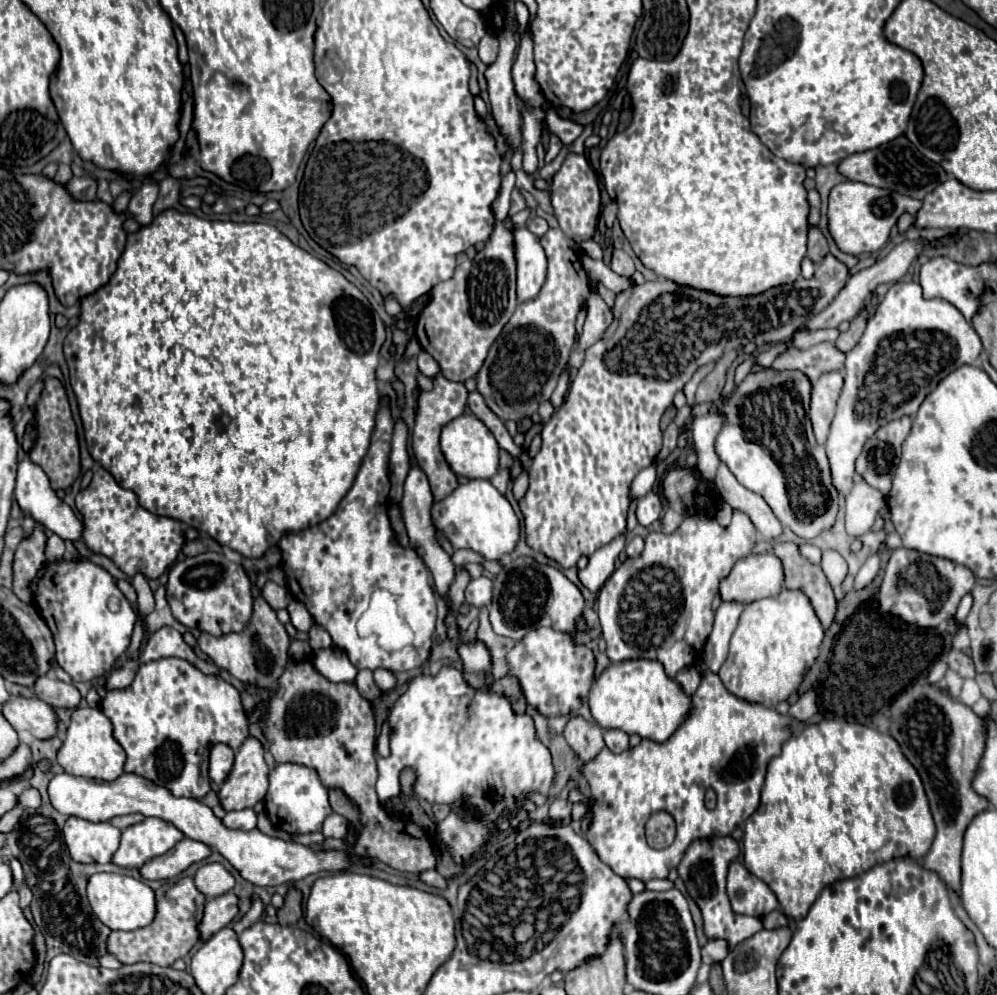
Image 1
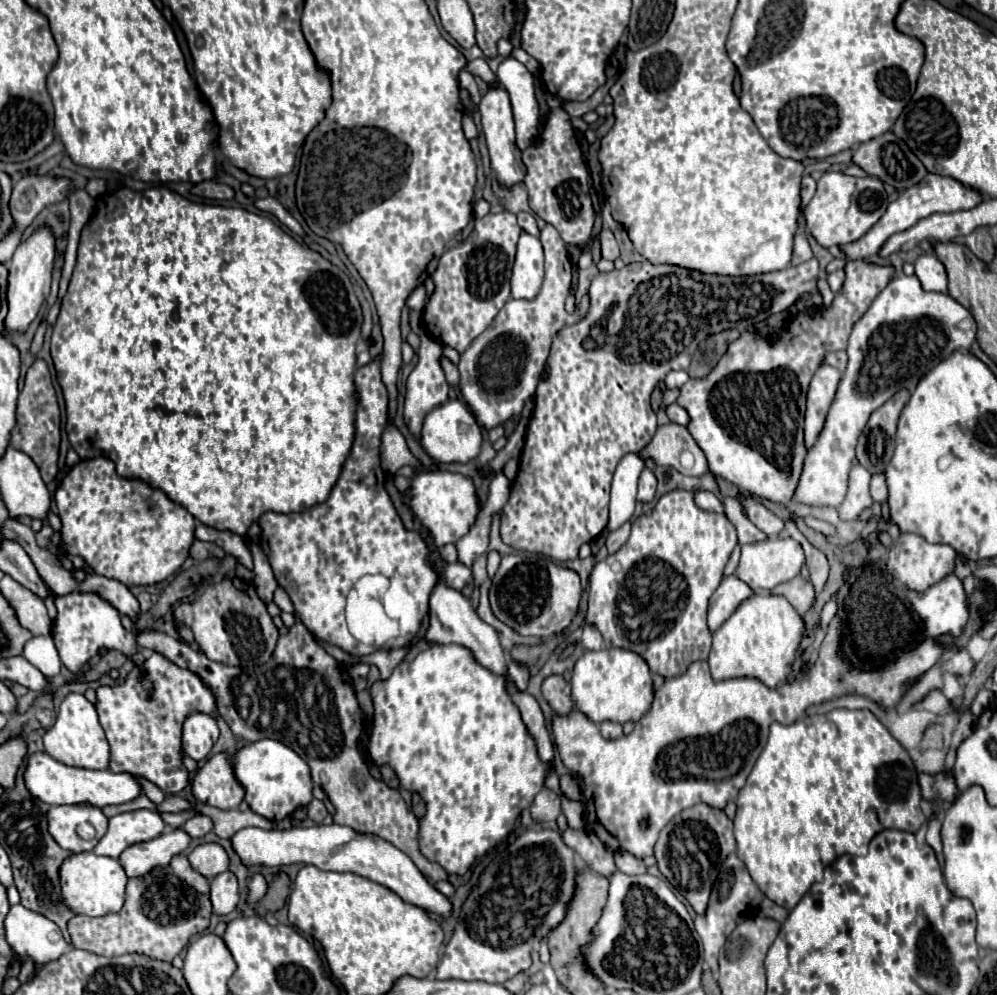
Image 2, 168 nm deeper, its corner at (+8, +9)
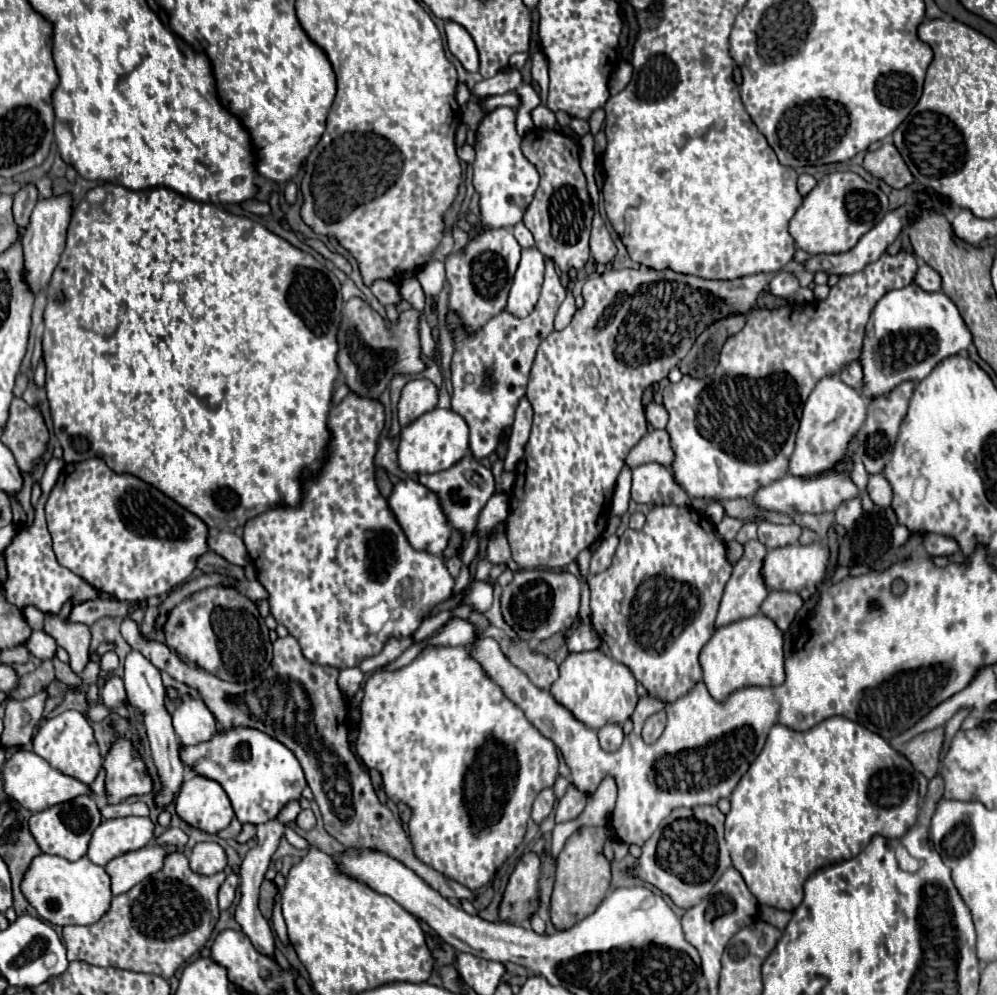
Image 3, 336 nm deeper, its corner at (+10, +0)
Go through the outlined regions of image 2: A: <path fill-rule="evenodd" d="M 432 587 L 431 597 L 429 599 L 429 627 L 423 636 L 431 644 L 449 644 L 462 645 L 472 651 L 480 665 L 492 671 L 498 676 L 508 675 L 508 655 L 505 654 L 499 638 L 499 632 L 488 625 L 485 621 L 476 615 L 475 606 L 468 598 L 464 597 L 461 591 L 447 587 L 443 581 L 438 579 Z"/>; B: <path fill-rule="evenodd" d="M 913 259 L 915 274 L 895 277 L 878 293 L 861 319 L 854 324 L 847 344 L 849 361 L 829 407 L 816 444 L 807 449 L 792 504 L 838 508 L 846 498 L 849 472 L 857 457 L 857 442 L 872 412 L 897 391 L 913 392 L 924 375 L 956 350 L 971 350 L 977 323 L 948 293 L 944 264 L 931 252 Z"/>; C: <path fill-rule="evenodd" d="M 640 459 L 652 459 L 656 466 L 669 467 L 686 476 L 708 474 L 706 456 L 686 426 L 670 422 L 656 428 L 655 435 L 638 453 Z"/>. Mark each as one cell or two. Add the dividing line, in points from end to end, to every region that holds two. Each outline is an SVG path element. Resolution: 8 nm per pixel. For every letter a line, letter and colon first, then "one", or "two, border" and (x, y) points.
A: one
B: two, border (915, 274), (925, 290), (947, 293)
C: one

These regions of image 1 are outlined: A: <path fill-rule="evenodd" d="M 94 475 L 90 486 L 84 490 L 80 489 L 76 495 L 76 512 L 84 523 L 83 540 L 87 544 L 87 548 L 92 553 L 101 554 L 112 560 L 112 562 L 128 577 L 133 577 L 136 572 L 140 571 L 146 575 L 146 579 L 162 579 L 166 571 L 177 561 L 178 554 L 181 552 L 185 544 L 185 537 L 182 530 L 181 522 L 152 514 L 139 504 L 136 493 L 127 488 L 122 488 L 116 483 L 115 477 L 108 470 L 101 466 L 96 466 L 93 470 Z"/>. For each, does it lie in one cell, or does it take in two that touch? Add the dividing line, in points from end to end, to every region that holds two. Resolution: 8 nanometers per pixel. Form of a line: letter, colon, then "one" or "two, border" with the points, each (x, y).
A: one

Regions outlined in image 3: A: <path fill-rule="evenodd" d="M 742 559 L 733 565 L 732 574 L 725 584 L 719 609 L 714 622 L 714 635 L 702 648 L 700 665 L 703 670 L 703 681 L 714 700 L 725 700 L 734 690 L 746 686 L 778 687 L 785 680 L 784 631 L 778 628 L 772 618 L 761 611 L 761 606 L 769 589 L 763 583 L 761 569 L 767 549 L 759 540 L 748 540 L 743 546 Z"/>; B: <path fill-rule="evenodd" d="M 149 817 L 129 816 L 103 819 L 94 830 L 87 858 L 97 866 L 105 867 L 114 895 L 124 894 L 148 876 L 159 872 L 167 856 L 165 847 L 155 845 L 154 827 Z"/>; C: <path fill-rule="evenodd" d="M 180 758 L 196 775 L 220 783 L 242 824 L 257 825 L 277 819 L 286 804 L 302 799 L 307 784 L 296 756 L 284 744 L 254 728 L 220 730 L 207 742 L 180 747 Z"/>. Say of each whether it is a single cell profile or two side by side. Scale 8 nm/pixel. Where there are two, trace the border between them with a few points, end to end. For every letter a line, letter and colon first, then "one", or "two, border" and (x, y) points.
A: two, border (761, 611), (732, 621), (715, 631)
B: two, border (153, 842), (151, 841), (138, 849), (117, 855), (105, 867)
C: one

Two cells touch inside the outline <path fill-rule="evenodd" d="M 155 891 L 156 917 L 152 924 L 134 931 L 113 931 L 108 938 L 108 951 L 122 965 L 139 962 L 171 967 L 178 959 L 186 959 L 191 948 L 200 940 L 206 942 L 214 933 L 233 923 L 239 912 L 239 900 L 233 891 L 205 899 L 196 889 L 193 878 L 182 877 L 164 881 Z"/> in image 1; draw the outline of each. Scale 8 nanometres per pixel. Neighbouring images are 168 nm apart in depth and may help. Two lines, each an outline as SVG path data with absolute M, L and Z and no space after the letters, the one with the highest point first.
M182 877L164 881L155 891L156 917L152 924L134 931L113 931L108 938L108 951L122 965L139 962L171 967L178 959L186 959L191 948L199 941L196 925L203 915L205 896L196 889L193 878Z
M233 891L210 898L205 901L200 923L196 925L199 939L206 942L214 933L233 923L239 912L239 900Z

